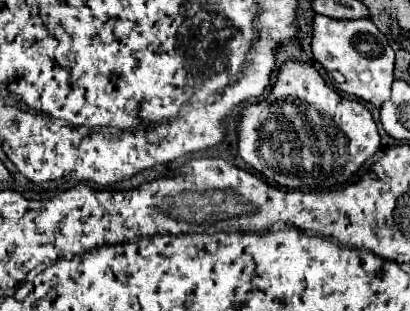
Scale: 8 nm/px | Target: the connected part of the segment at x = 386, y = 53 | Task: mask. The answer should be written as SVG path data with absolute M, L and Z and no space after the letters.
M316 16L312 52L328 74L340 72L346 78L342 84L338 84L342 92L366 100L376 108L380 108L390 98L390 86L394 82L394 50L370 18L362 18L360 22L340 22Z

